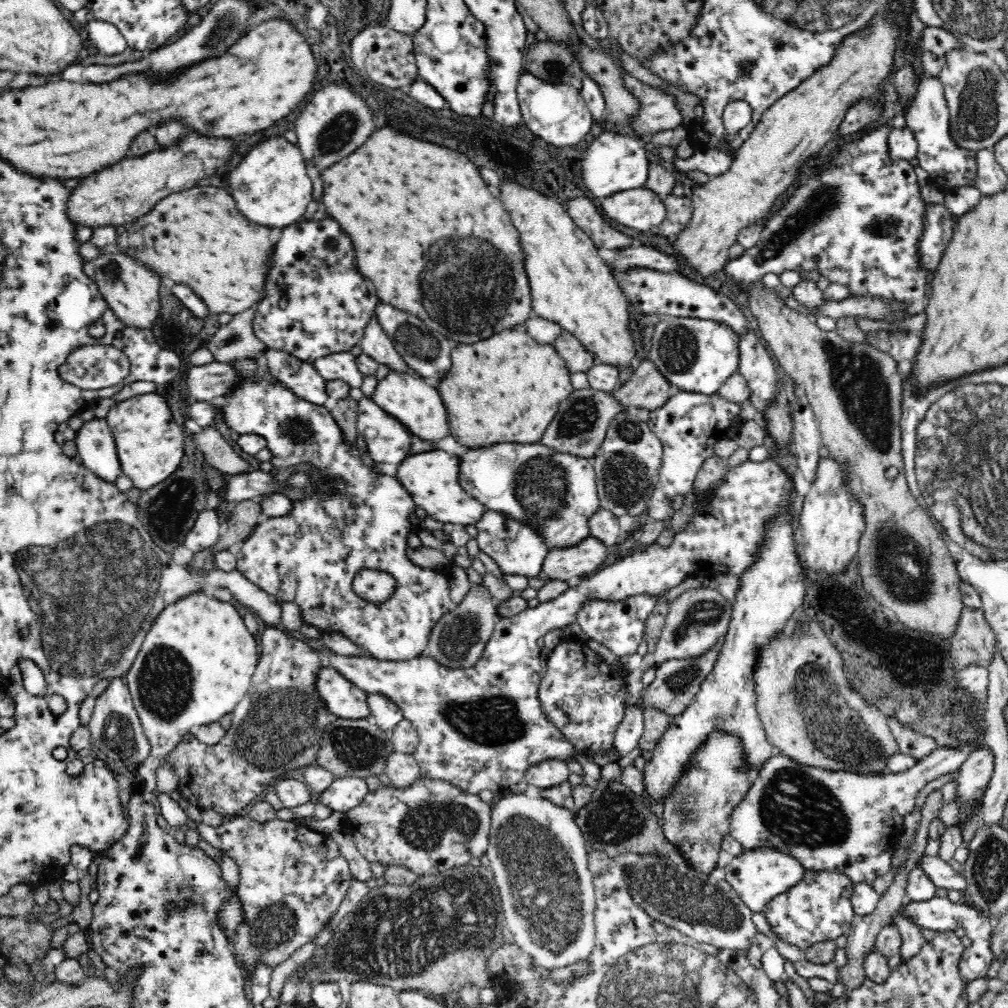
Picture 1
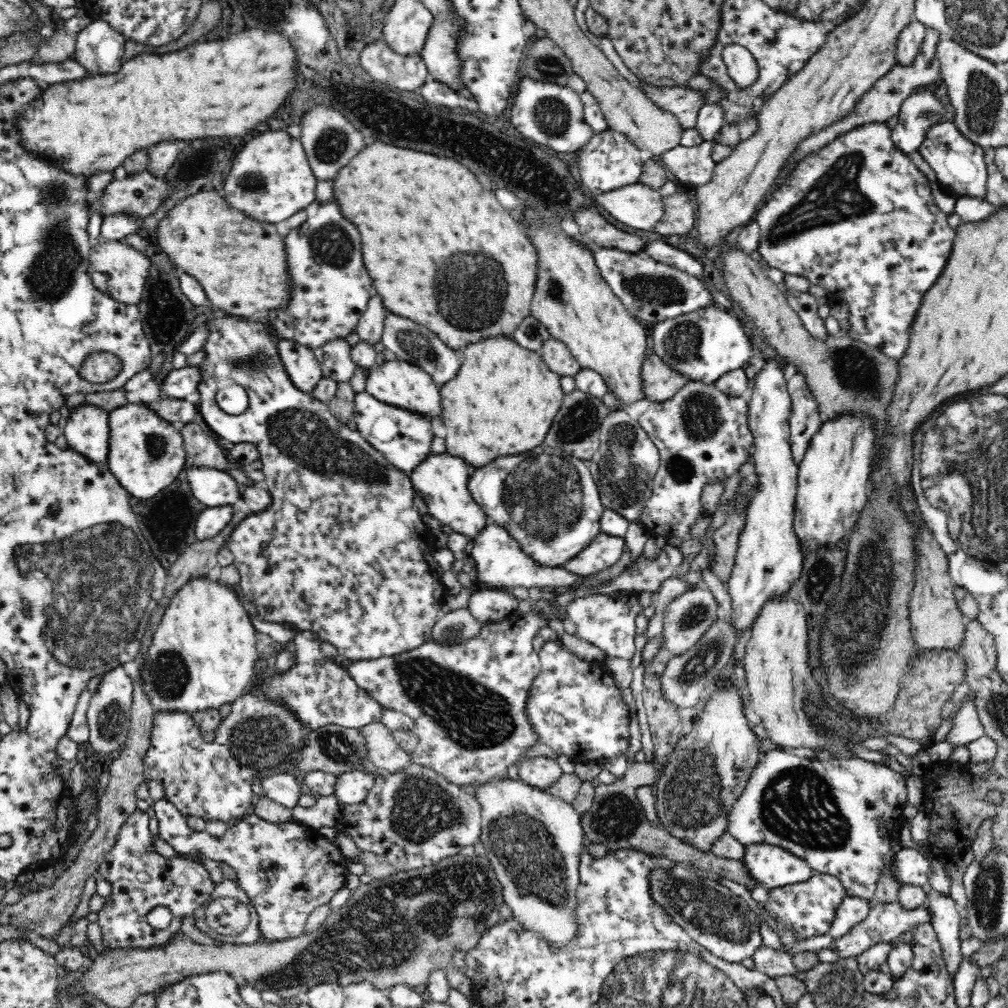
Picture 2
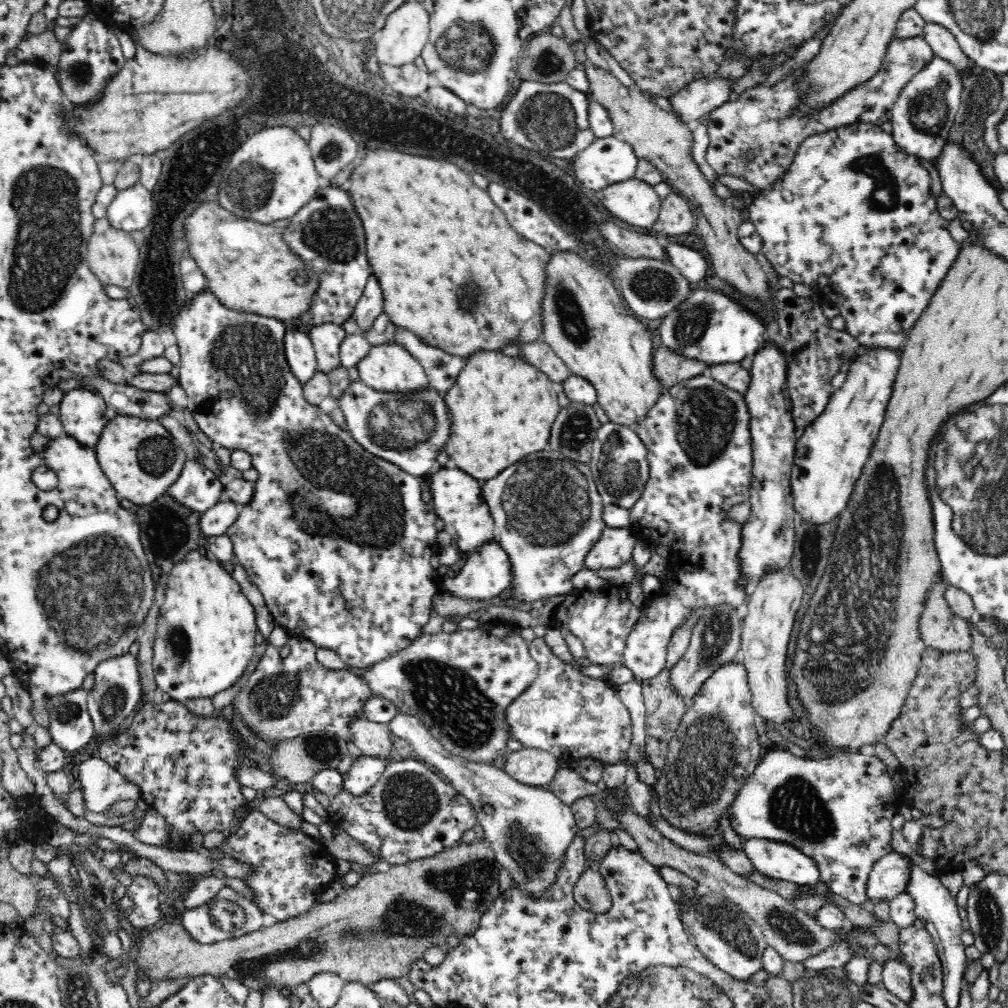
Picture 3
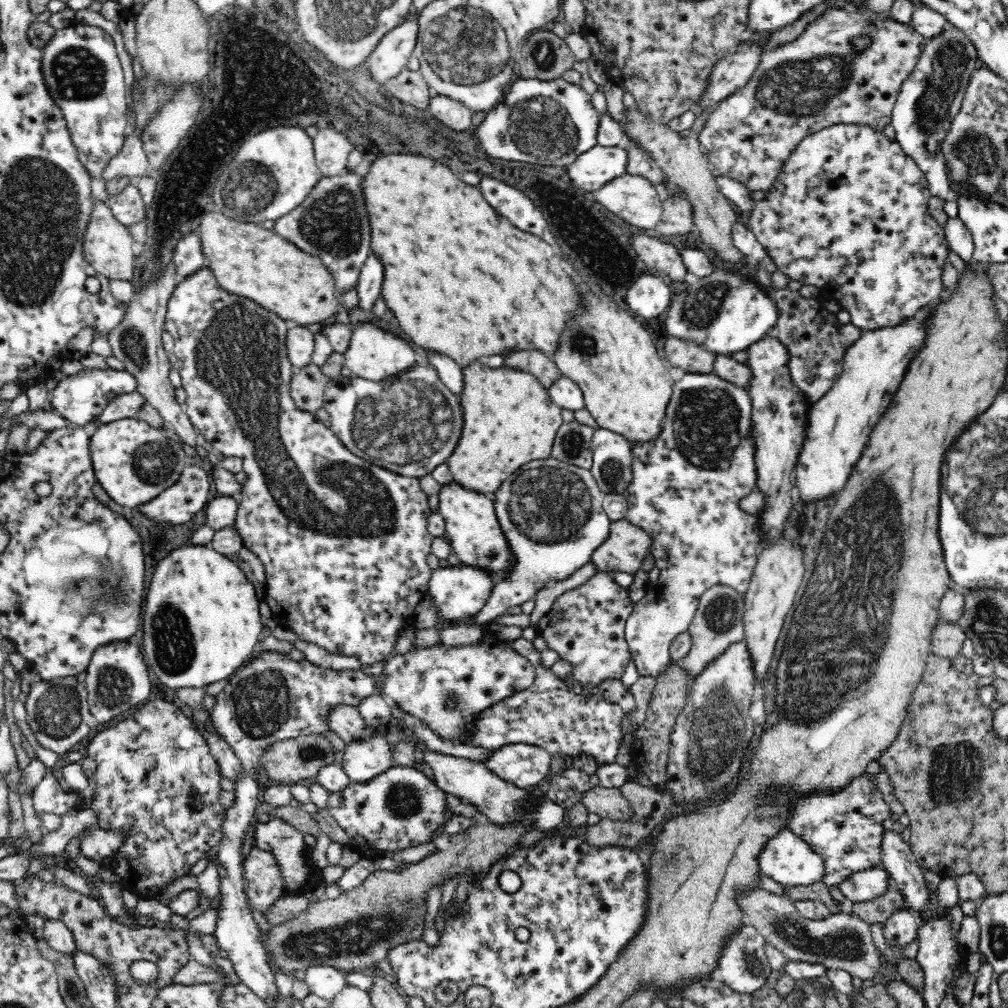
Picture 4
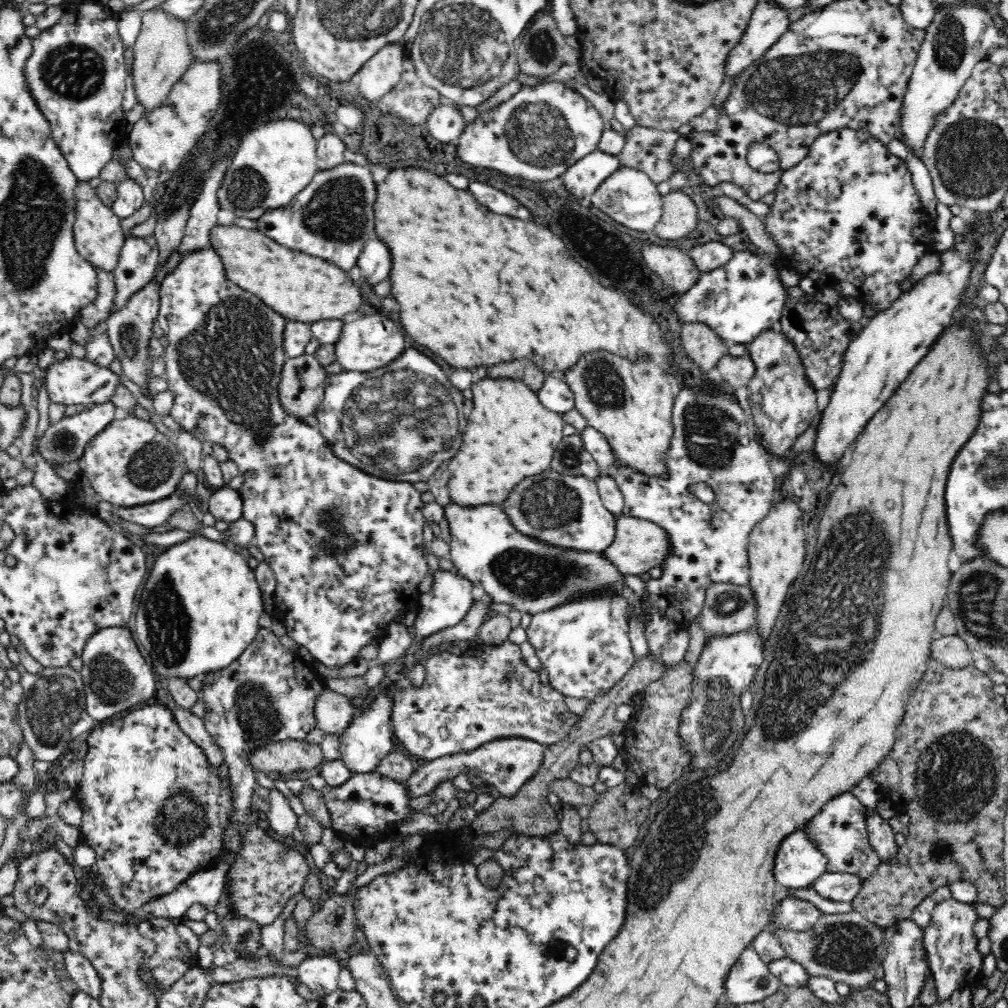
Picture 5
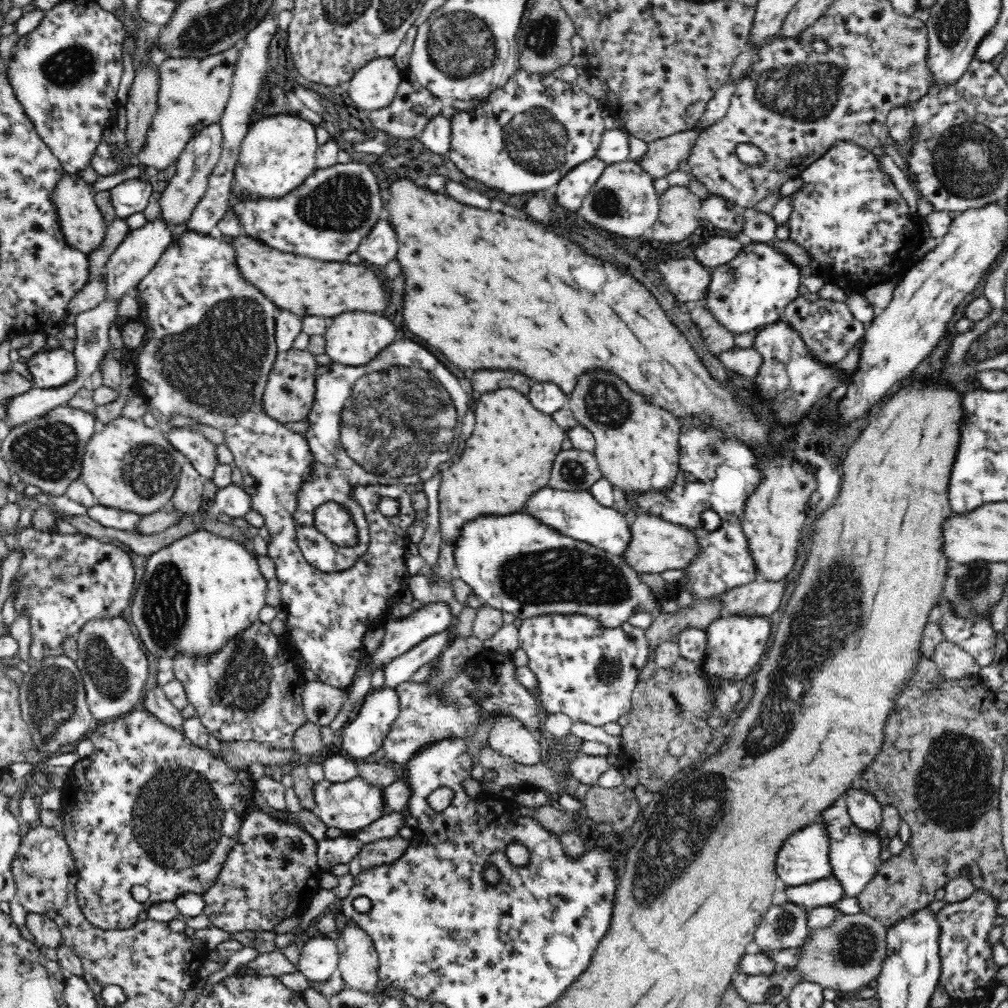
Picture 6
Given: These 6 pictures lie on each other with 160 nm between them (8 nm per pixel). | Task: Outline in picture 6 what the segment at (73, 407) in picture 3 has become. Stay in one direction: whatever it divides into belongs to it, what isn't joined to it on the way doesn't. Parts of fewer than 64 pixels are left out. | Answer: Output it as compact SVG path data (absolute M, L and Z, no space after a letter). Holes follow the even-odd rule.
M62 347L42 348L23 360L36 388L58 388L76 377L73 352Z

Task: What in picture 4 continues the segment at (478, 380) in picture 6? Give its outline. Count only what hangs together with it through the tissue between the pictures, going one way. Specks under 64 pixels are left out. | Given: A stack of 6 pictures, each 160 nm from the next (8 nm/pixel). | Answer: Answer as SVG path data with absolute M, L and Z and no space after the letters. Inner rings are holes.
M536 349L510 353L504 357L502 367L532 374L545 389L561 377L560 370L557 370L552 358Z

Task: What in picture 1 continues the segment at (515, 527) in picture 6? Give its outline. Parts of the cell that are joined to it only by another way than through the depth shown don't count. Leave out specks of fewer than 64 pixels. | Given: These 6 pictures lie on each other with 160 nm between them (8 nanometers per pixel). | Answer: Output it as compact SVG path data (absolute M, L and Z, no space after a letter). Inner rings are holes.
M435 448L408 456L398 467L396 475L404 488L412 495L417 507L424 509L427 516L438 522L461 524L464 527L475 526L487 509L471 497L460 484L460 461L458 456Z

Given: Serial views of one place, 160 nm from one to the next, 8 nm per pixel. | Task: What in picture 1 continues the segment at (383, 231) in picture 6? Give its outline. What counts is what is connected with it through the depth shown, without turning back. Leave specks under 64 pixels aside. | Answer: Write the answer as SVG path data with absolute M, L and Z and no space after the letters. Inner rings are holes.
M375 312L370 317L359 345L363 353L374 358L380 364L390 365L392 371L407 372L410 370L404 360L396 354L390 337L384 332L376 318Z

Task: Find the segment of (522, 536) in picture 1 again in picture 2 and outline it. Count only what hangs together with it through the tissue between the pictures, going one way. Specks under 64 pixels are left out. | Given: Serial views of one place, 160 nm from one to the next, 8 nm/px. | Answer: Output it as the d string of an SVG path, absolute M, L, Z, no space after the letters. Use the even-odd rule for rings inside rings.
M489 523L485 529L474 538L466 553L467 559L474 562L476 570L475 589L514 589L518 586L524 588L542 588L542 589L567 589L578 584L583 577L580 574L568 572L565 568L548 568L542 565L536 565L522 549L518 549L518 543L508 536L508 531L502 527Z

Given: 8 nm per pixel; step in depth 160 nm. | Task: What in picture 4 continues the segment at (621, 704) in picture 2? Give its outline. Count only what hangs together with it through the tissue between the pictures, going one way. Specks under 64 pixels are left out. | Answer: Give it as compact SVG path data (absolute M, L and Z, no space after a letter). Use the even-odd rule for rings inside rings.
M522 637L508 643L516 653L532 663L536 676L532 686L516 691L501 702L482 710L465 725L465 736L459 741L469 747L494 751L513 743L525 743L544 748L551 756L576 755L592 757L599 765L616 763L622 742L622 718L625 712L619 704L609 704L600 695L575 694L569 682L564 683L540 661L540 651Z

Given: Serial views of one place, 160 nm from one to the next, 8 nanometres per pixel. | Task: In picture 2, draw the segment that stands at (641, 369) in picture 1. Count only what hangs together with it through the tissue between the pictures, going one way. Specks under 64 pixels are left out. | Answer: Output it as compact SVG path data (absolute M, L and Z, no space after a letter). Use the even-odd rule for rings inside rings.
M654 352L643 364L642 378L645 398L652 402L664 402L672 398L690 380L688 376L676 373Z

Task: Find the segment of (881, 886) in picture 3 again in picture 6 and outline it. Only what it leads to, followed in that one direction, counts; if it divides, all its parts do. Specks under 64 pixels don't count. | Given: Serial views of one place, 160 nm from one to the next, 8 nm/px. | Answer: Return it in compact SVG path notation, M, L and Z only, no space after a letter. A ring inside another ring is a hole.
M836 877L823 878L802 886L785 886L782 893L788 903L794 903L806 910L816 908L816 906L828 906L837 903L844 893L842 885L838 883Z

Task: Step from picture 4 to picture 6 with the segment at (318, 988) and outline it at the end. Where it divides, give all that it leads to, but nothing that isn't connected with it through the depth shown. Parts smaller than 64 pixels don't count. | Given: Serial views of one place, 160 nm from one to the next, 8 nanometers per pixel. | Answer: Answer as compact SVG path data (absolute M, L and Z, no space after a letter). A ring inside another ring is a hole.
M308 932L308 940L300 946L299 972L310 983L328 980L338 969L339 952L332 937Z

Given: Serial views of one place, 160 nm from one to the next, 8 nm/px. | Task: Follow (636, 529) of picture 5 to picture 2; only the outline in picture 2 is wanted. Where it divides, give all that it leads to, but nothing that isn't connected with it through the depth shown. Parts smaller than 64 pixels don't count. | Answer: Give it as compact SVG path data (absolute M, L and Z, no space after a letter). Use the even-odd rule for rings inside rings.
M601 532L579 555L565 564L565 569L583 578L616 564L625 546L624 537Z

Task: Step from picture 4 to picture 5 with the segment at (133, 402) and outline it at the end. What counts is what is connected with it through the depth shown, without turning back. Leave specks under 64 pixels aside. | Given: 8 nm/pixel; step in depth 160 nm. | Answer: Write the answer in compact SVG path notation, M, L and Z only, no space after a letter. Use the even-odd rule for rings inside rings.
M108 401L93 405L82 412L78 412L78 414L66 414L56 422L49 422L49 426L43 434L34 437L31 444L32 452L38 452L40 457L54 470L56 467L61 467L66 463L80 460L86 445L116 418L115 410L116 405Z

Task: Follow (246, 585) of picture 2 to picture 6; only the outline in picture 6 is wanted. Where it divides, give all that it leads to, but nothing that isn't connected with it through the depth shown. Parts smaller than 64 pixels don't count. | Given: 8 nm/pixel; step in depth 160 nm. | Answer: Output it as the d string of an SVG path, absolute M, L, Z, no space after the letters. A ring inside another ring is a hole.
M186 230L178 240L173 240L156 266L150 268L136 284L136 291L144 301L144 307L139 303L138 316L145 313L144 317L138 318L144 324L144 336L148 333L149 336L138 347L127 349L120 361L123 364L128 355L136 361L133 394L144 397L165 421L174 414L190 416L196 418L196 422L224 432L225 445L234 455L234 465L242 472L244 482L241 487L250 494L252 509L263 515L266 528L269 528L272 542L267 546L267 555L276 563L282 605L288 611L285 634L294 640L294 648L305 660L304 667L310 676L317 676L320 681L337 689L348 686L358 665L368 654L363 649L362 636L385 620L390 605L408 589L410 574L404 565L404 548L410 541L408 526L417 512L413 508L411 494L399 484L354 487L353 497L364 509L369 524L371 541L366 554L351 569L340 572L322 572L310 565L296 544L292 514L296 511L300 482L304 482L304 478L310 479L312 455L306 439L268 417L260 401L279 352L274 336L278 308L242 276L236 265L236 250L230 242L195 231ZM384 496L400 502L400 513L391 518L380 513L378 503Z

